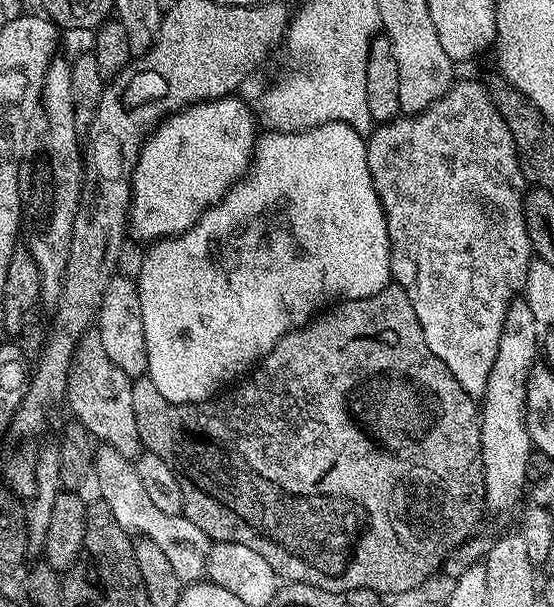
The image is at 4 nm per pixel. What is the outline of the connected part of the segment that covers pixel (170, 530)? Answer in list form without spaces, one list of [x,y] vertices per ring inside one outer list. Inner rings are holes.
[[[102,444],[96,448],[94,456],[93,473],[101,484],[101,501],[109,505],[117,523],[128,534],[153,541],[169,559],[173,571],[184,583],[198,582],[206,574],[207,555],[211,544],[207,534],[183,514],[171,515],[162,512],[150,500],[134,462],[125,458],[114,446]]]

